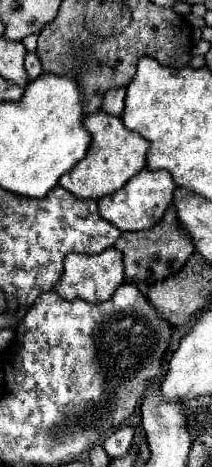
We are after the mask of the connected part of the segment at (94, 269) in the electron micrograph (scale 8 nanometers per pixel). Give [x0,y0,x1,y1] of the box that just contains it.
[54,247,124,303]

